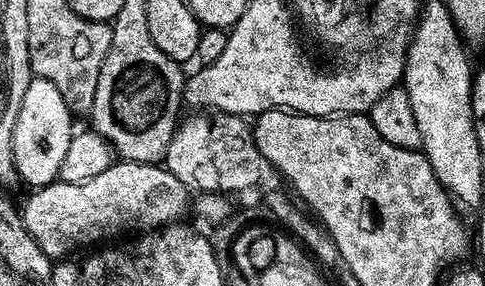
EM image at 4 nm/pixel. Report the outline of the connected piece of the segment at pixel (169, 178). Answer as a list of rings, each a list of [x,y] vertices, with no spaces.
[[[115,161],[105,169],[105,173],[97,173],[97,177],[92,177],[90,181],[81,181],[77,185],[56,181],[32,190],[30,194],[31,196],[21,203],[23,227],[29,233],[29,237],[33,237],[33,241],[37,241],[39,248],[53,261],[70,256],[80,249],[114,240],[111,239],[114,235],[126,236],[128,233],[153,231],[166,227],[168,223],[178,223],[184,218],[182,215],[189,211],[189,188],[177,181],[177,177],[173,177],[173,173],[169,173],[166,166],[158,163]]]

